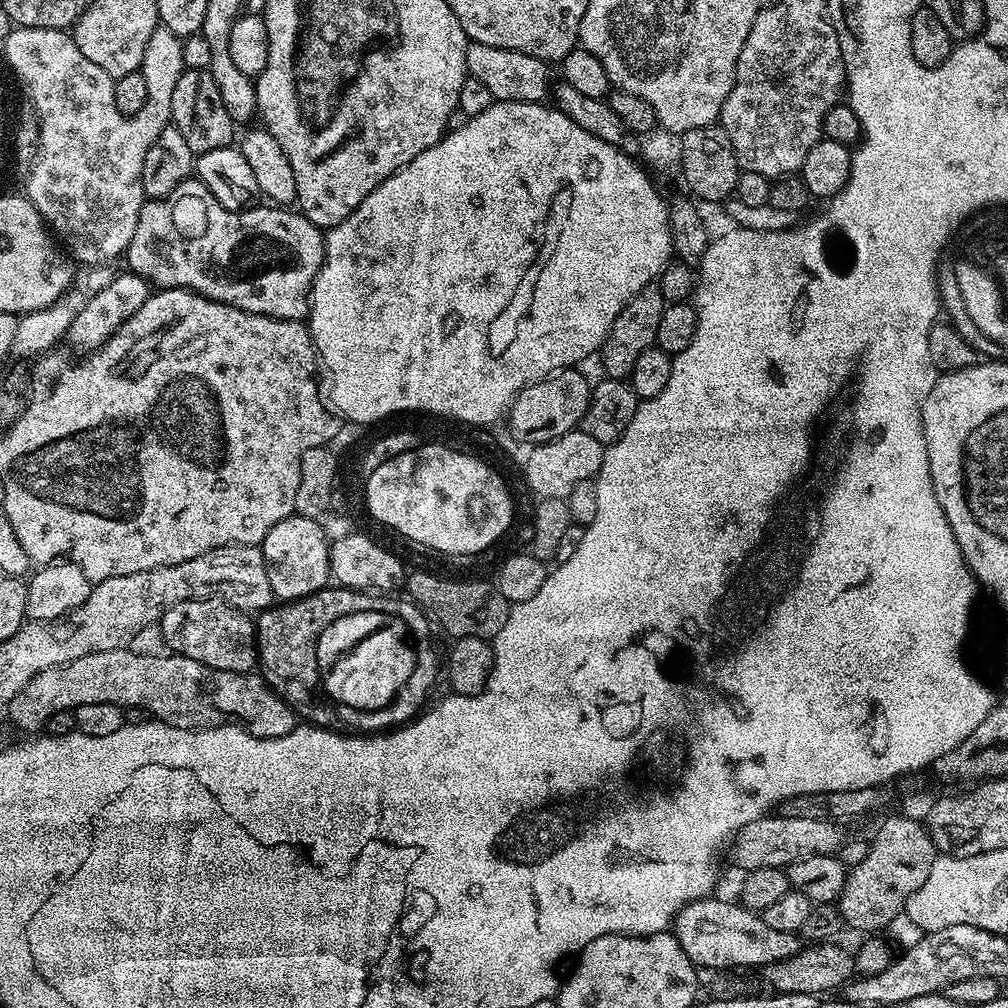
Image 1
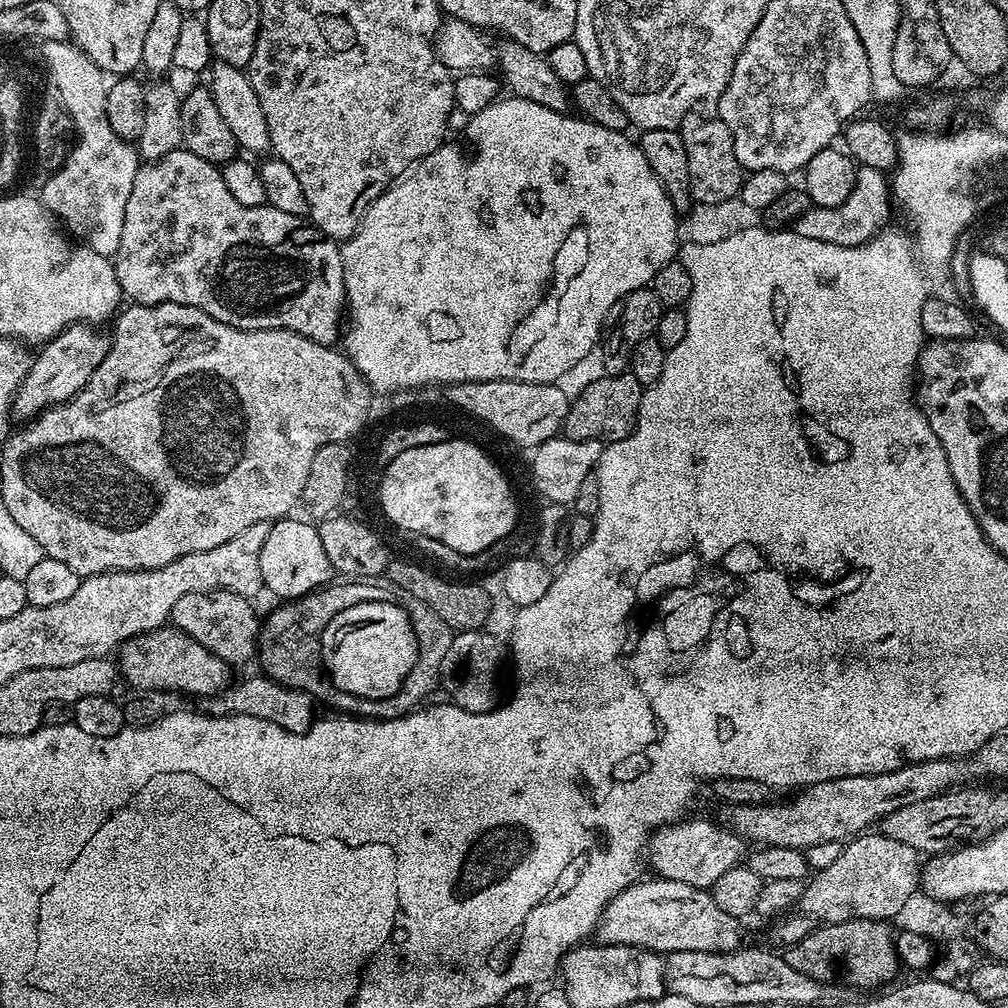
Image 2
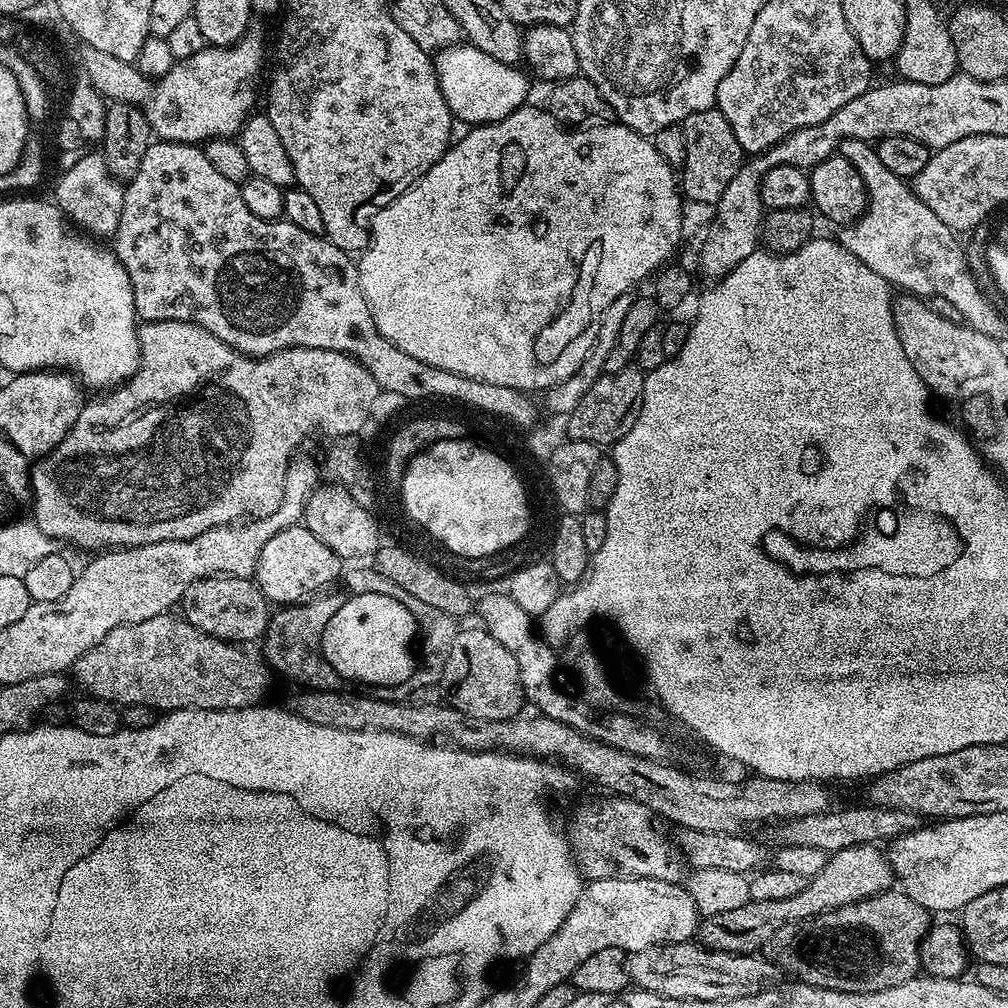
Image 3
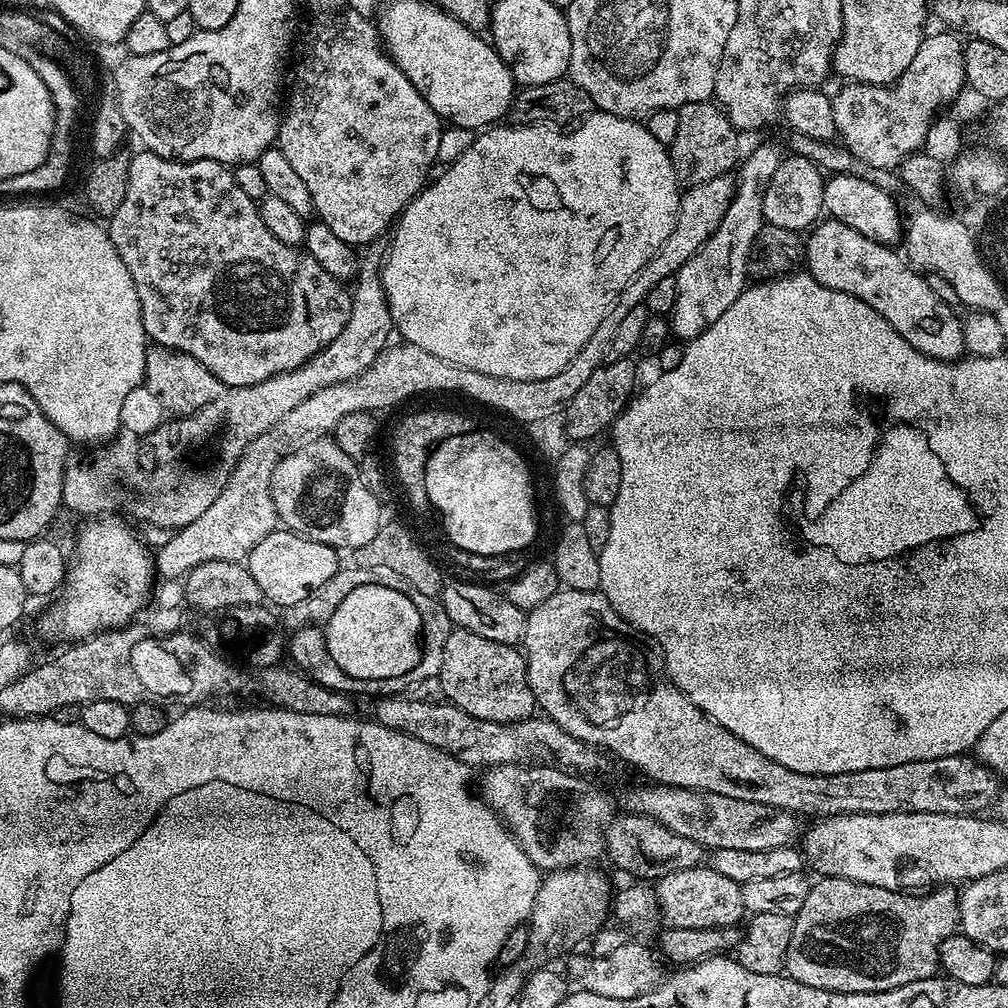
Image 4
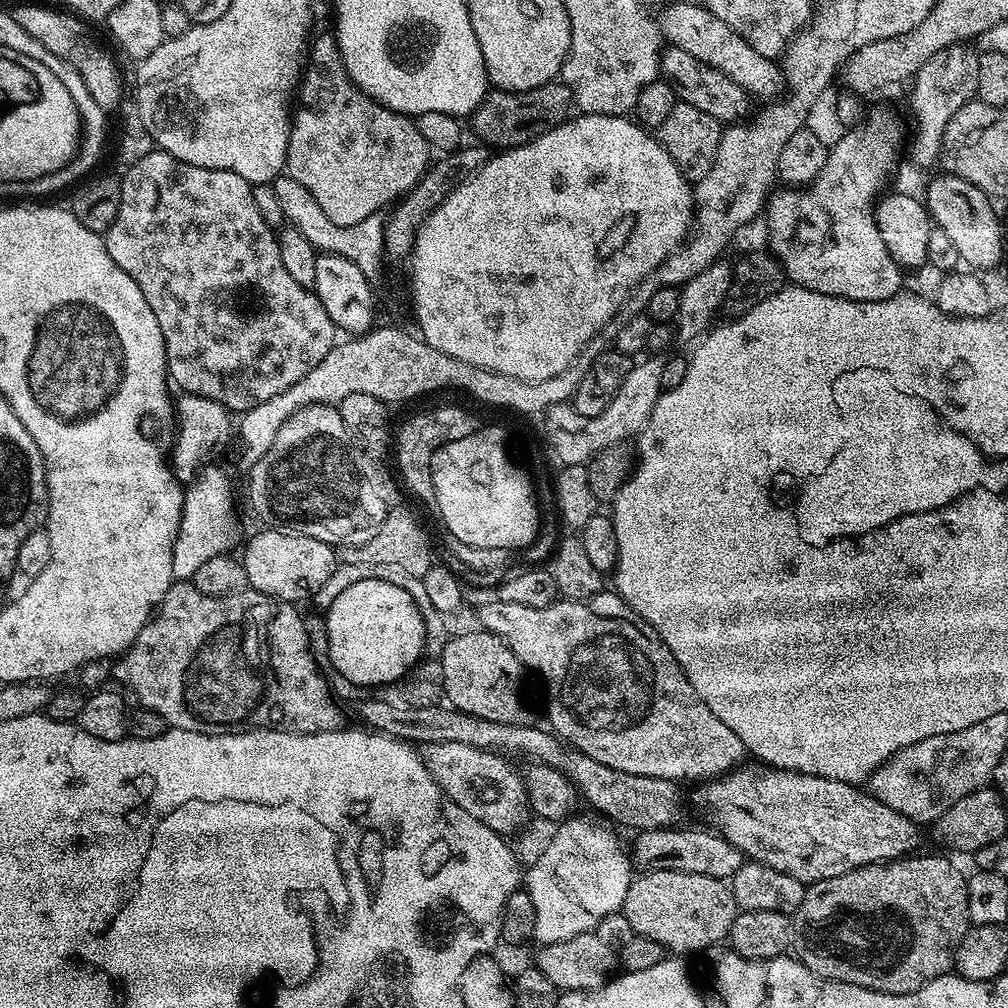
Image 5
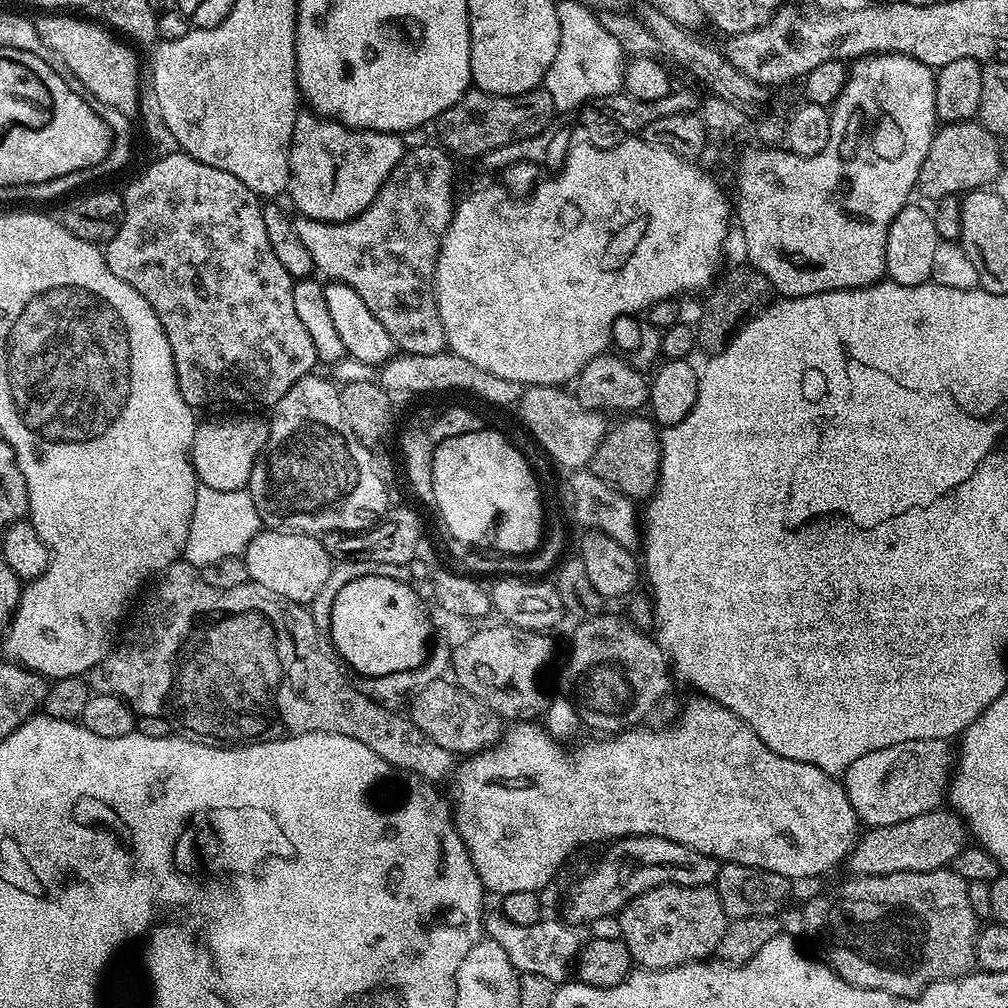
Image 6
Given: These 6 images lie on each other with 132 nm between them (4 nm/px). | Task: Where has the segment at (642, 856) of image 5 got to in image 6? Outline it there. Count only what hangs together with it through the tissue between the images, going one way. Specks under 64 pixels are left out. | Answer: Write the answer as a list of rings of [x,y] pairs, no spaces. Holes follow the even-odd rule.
[[[626,836],[615,841],[608,852],[609,860],[596,864],[581,880],[572,884],[564,900],[563,919],[573,926],[588,926],[594,919],[615,916],[638,894],[663,884],[678,886],[712,886],[718,878],[721,861],[710,854],[690,850],[678,842],[657,836]]]

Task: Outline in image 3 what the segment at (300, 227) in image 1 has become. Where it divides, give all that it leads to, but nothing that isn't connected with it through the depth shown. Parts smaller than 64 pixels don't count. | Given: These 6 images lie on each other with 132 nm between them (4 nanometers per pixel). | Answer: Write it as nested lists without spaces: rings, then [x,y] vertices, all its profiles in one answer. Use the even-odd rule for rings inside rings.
[[[149,143],[146,154],[142,154],[142,162],[134,178],[127,181],[124,188],[124,201],[114,233],[115,240],[114,251],[130,278],[130,286],[134,290],[136,315],[141,321],[177,320],[187,324],[197,324],[198,327],[214,334],[214,338],[226,342],[226,346],[230,346],[234,351],[253,358],[272,356],[275,352],[287,348],[329,348],[335,352],[359,354],[361,357],[376,356],[380,352],[379,346],[376,345],[377,337],[367,336],[364,333],[364,323],[367,325],[370,320],[368,303],[362,294],[360,274],[353,257],[338,246],[334,246],[324,236],[314,236],[306,234],[306,230],[298,230],[298,226],[294,226],[289,220],[283,218],[267,220],[258,218],[258,214],[250,214],[250,206],[242,202],[240,185],[230,182],[230,178],[214,170],[214,165],[211,164],[210,158],[206,158],[203,147],[195,144]]]

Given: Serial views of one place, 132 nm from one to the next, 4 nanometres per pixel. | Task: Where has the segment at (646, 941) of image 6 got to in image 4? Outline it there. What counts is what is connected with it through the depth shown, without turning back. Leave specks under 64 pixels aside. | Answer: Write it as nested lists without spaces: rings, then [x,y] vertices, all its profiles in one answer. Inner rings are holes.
[[[711,866],[678,870],[655,881],[658,916],[669,928],[731,928],[745,919],[740,885],[718,874]]]

